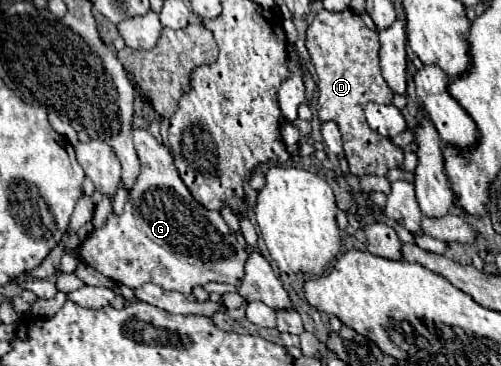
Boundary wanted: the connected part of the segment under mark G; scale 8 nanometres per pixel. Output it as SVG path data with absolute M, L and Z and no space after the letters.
M133 130L133 140L137 156L141 160L141 174L129 194L125 212L121 216L111 214L103 228L93 230L83 240L79 248L81 260L91 268L99 270L109 280L125 284L133 290L147 282L153 282L163 290L177 290L187 296L195 286L203 286L205 282L225 282L239 286L243 280L243 266L249 254L241 248L235 232L231 232L231 228L221 218L221 212L207 210L193 200L191 192L179 178L171 152L163 144L159 144L147 130Z

